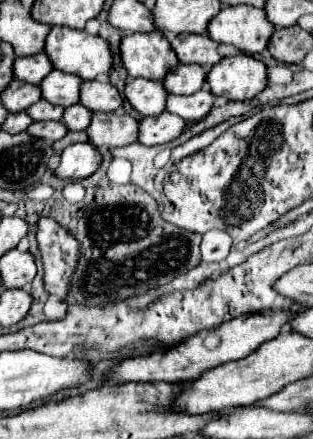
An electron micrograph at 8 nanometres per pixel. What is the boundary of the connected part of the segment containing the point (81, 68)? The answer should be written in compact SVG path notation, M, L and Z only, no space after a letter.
M51 28L49 36L45 38L43 52L47 54L55 70L61 70L65 74L75 74L81 80L105 80L113 62L109 44L103 38L89 36L83 30L73 30L73 28Z

